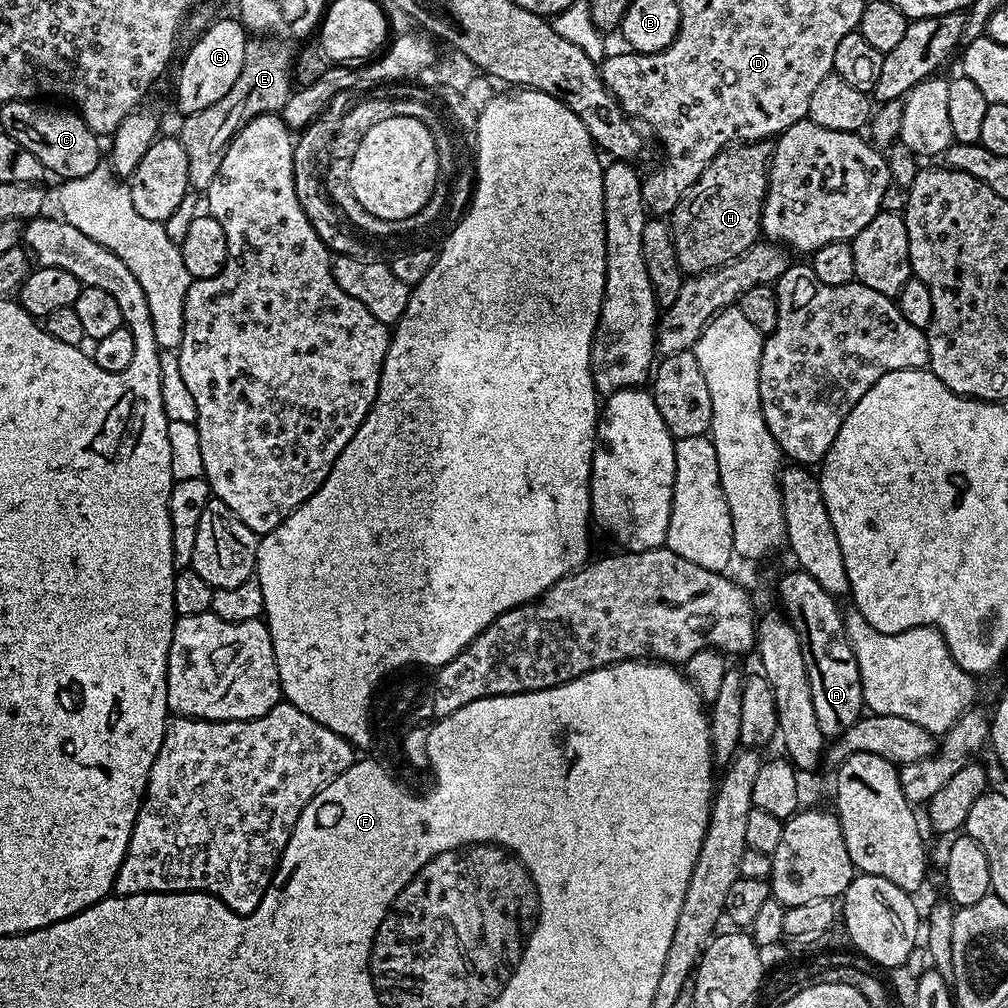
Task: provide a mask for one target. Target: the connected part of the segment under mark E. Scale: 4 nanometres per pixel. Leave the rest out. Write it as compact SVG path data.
M252 38L246 46L246 58L242 62L242 74L238 82L230 86L230 94L206 110L187 113L184 125L178 131L180 144L186 150L188 183L193 189L206 190L226 158L230 142L256 116L283 113L286 102L294 91L294 52L279 38Z

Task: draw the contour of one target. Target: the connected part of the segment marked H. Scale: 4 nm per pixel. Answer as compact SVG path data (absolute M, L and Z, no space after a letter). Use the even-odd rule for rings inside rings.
M740 142L718 153L702 170L698 182L686 190L678 206L670 213L670 227L681 273L699 276L736 260L751 244L761 239L760 215L768 189L768 165L772 162L773 145L768 142Z

